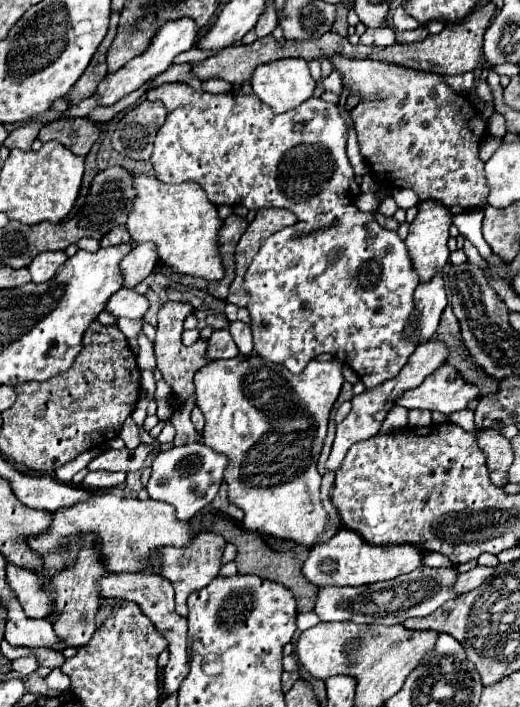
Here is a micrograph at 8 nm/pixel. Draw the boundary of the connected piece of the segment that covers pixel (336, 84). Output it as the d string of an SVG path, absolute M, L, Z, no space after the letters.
M334 70L328 77L321 78L317 85L321 86L325 91L335 92L341 95L343 91L341 73Z

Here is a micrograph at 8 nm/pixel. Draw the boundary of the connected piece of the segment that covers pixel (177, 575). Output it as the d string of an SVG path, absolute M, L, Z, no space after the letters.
M201 532L199 536L195 536L187 546L183 548L171 548L171 546L163 546L157 550L157 554L161 556L159 566L155 568L155 572L163 578L167 578L173 588L175 588L175 602L177 602L177 614L179 616L187 616L187 606L185 600L191 592L205 588L221 570L221 554L225 548L225 540L219 534L211 534L211 532Z

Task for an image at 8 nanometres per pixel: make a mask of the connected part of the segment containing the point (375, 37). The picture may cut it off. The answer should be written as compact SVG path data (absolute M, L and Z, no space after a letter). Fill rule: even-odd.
M385 26L385 28L367 28L365 34L361 36L361 44L371 44L371 46L389 46L395 44L395 30Z

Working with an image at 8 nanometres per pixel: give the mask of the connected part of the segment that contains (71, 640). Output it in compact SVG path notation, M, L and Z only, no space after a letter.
M93 536L83 538L83 548L77 556L75 568L63 570L57 576L43 574L43 578L47 578L47 590L51 590L51 596L55 598L55 606L59 608L59 618L55 620L53 628L59 634L59 638L63 638L63 642L67 642L67 646L79 648L91 640L91 636L95 632L95 614L97 614L97 608L101 604L95 582L103 574L109 574L109 570L103 566L103 562L99 558L99 550L93 544Z

